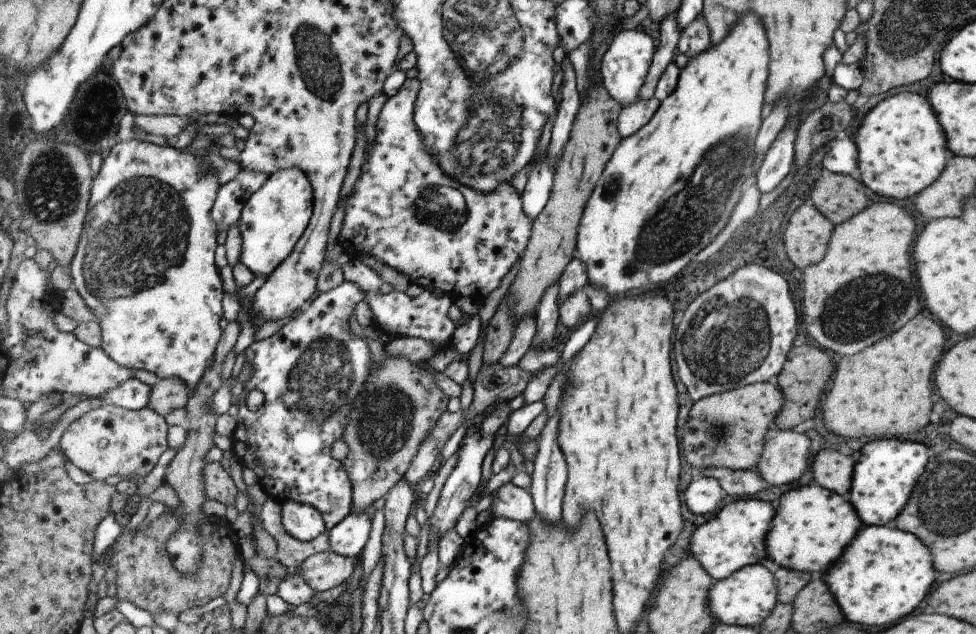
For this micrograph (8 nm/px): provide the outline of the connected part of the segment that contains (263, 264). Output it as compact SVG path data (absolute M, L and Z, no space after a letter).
M302 168L274 172L266 185L245 205L238 227L241 232L241 263L253 275L268 276L291 256L314 215L314 186Z

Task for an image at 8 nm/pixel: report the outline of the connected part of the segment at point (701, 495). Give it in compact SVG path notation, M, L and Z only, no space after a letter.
M700 477L689 483L685 490L685 502L695 514L713 514L724 499L720 482L715 477Z

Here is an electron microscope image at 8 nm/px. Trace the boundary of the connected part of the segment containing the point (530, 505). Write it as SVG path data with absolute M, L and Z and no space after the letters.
M511 482L501 485L495 491L491 506L492 519L504 518L528 523L537 515L531 491L517 487Z

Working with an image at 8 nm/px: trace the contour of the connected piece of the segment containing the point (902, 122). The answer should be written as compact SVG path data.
M907 91L871 107L851 139L856 148L855 177L867 190L893 200L909 198L929 186L952 155L925 96Z

